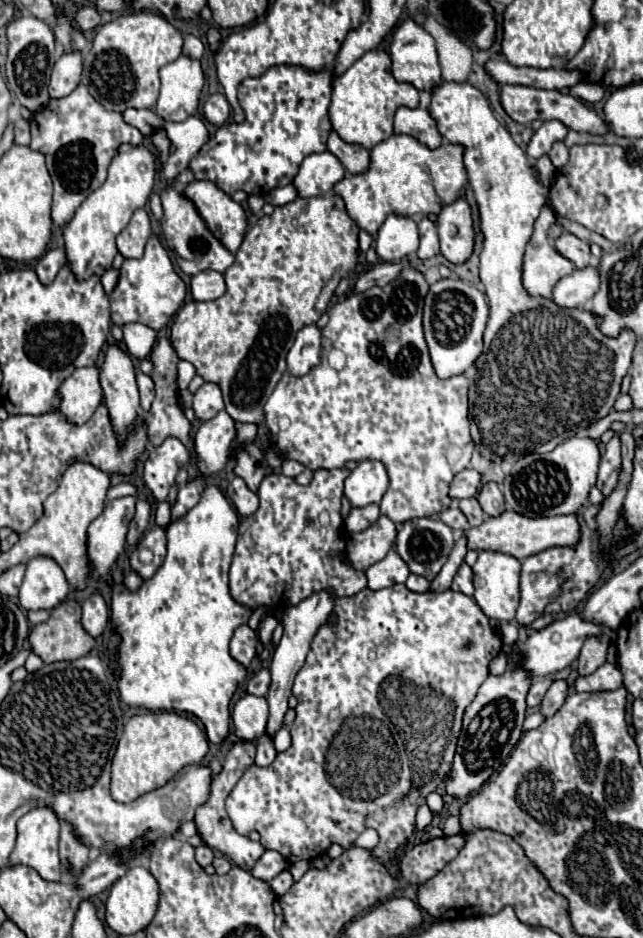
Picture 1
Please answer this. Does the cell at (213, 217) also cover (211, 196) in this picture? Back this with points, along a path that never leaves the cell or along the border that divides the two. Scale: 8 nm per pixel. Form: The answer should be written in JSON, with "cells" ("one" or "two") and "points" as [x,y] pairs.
{"cells":"one","points":[[213,207]]}

